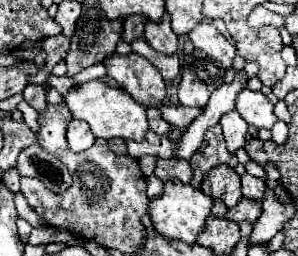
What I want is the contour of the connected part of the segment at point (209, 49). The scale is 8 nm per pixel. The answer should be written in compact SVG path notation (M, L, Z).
M198 23L196 29L188 33L190 41L196 49L202 49L210 57L216 57L224 69L232 67L232 59L236 55L236 47L214 27L208 23Z

